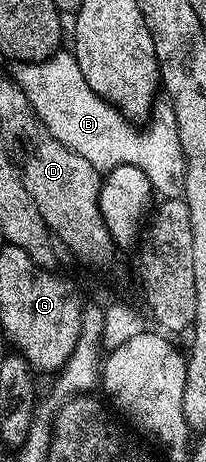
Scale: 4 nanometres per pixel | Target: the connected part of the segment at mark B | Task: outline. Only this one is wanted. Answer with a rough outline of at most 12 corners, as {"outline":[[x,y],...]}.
{"outline":[[74,53],[27,64],[47,130],[106,172],[135,166],[131,124]]}

